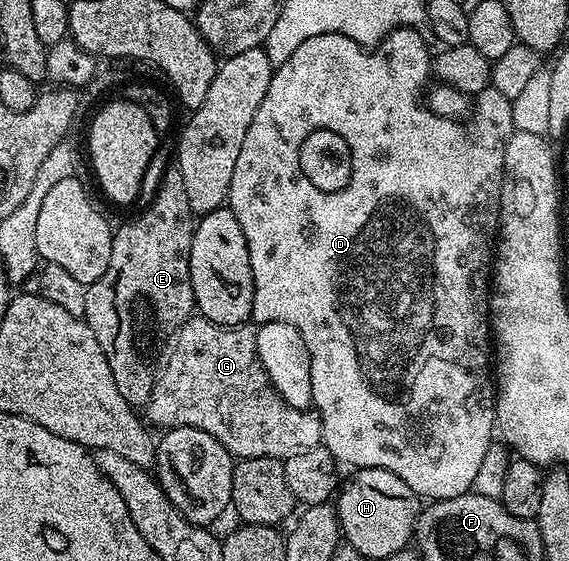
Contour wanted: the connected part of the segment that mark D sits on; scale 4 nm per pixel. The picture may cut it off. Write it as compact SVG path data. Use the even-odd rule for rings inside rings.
M397 28L391 34L387 34L378 45L371 48L359 46L350 36L341 34L323 34L322 36L310 36L310 40L302 40L298 44L298 49L290 55L290 60L279 63L273 69L270 88L266 88L266 96L262 104L258 104L258 112L254 112L254 120L250 124L250 129L246 131L246 140L242 140L242 152L238 152L238 164L234 164L234 176L230 179L230 192L228 193L227 209L238 216L238 224L242 224L242 236L246 236L246 248L250 256L250 268L254 276L254 300L252 301L251 321L256 324L270 321L286 321L298 328L302 334L303 340L310 352L310 381L313 385L312 406L315 413L320 415L322 424L322 444L335 456L337 463L344 462L351 468L382 468L386 472L394 472L404 483L406 488L410 488L416 493L416 497L421 500L439 500L442 498L453 498L462 496L472 490L474 484L474 475L482 464L482 456L486 456L486 448L490 448L494 441L494 431L496 430L496 387L494 385L494 366L490 361L490 275L494 270L494 247L500 229L500 193L502 192L502 176L496 174L498 170L504 170L504 149L508 143L508 137L513 134L512 129L512 100L502 96L502 92L494 89L486 89L481 94L475 95L470 111L470 121L472 128L468 132L463 125L463 121L454 118L443 118L434 112L428 110L427 105L422 101L422 95L430 82L432 74L433 55L428 55L428 46L424 43L424 38L420 35L421 31L416 28ZM315 130L329 130L338 132L346 144L350 144L350 156L352 157L352 175L350 184L338 192L322 192L306 180L306 176L300 167L300 149L302 140L310 136L310 132Z

